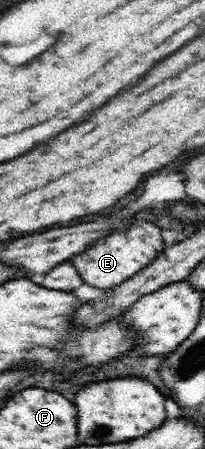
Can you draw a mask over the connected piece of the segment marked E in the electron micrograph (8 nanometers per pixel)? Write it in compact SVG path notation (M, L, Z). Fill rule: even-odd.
M136 219L132 227L128 227L126 231L114 231L112 235L106 235L106 239L96 241L92 247L88 247L88 251L74 255L74 259L70 261L76 265L78 273L88 285L100 289L112 289L114 285L120 285L122 281L143 270L148 263L156 259L157 255L160 255L161 251L164 251L164 239L160 233L162 229L158 225L144 219Z

